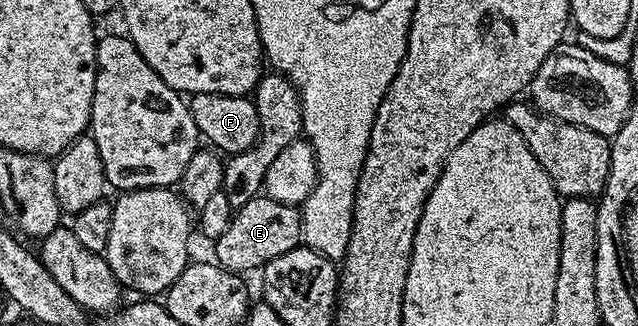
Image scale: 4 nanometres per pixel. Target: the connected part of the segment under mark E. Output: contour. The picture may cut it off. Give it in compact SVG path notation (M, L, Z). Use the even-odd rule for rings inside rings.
M266 195L249 199L245 207L232 212L229 227L225 227L220 237L214 238L214 260L230 273L243 275L246 269L259 271L273 259L294 254L291 252L300 248L303 239L300 214L296 206L279 203Z

